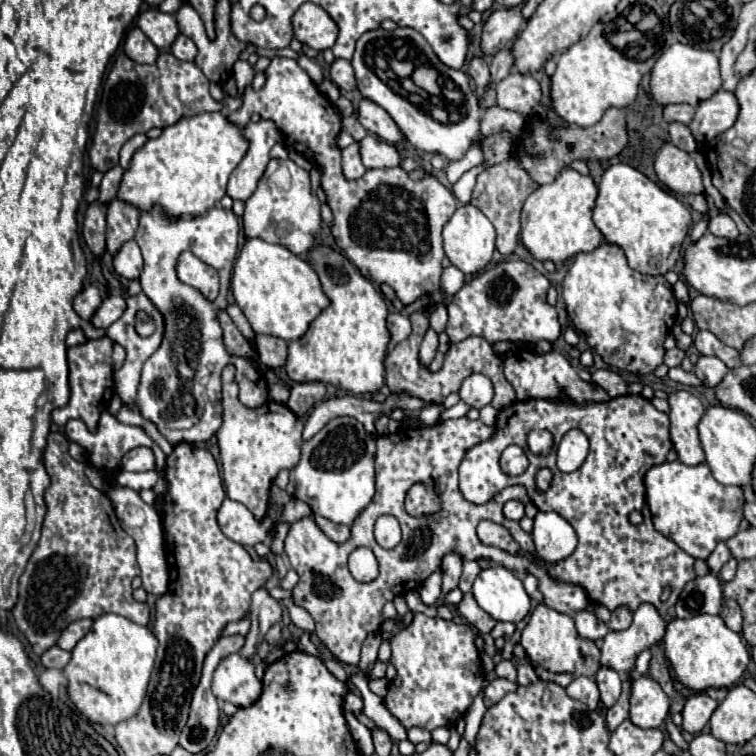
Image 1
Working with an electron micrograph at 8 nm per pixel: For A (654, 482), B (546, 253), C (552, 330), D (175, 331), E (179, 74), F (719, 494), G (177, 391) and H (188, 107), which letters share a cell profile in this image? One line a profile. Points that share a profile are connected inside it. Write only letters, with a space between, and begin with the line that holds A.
A F
B
C
D G
E H

